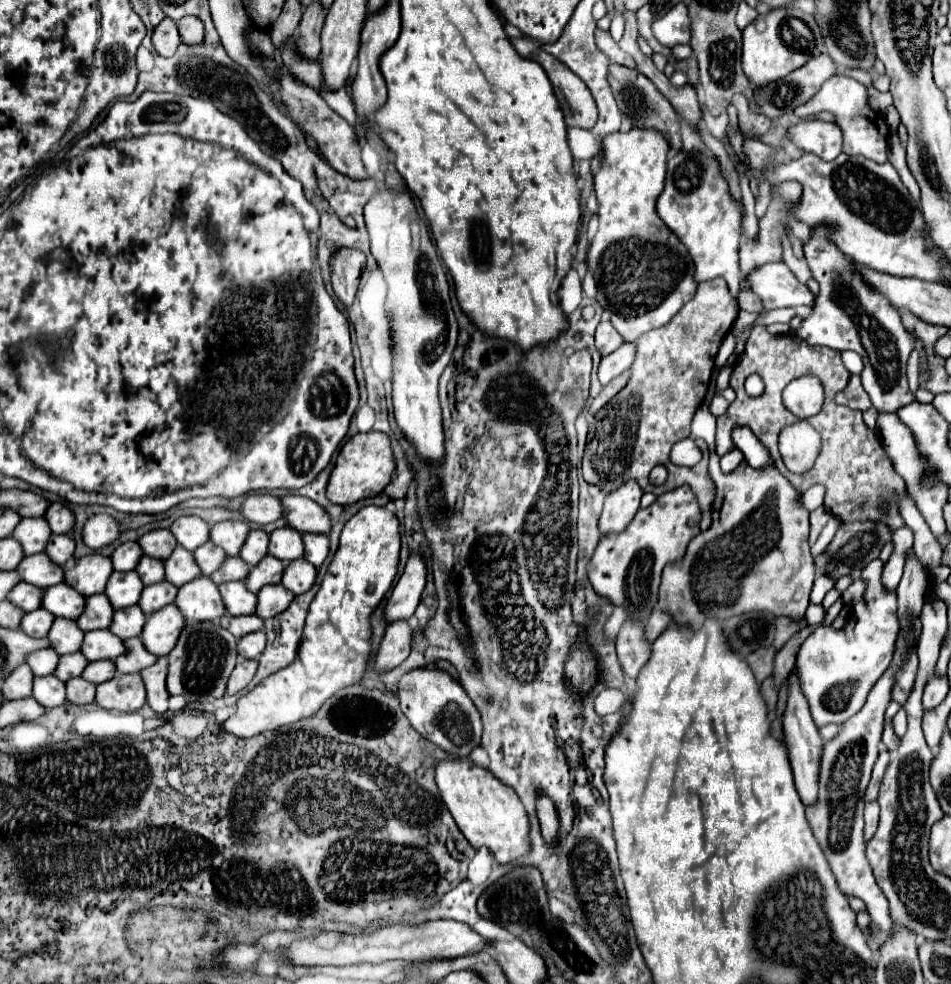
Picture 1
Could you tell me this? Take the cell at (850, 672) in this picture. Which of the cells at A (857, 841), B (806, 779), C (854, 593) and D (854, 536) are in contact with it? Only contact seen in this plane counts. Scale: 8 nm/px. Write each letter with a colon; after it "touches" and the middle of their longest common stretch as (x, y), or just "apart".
A: touches (876, 682)
B: touches (806, 700)
C: touches (863, 591)
D: touches (866, 564)

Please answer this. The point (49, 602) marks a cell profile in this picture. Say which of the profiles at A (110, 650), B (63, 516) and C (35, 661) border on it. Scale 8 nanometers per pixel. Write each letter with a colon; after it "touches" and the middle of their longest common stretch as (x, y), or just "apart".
A: apart
B: apart
C: apart

